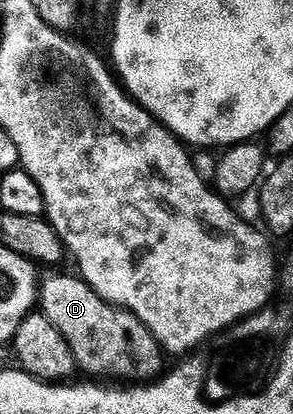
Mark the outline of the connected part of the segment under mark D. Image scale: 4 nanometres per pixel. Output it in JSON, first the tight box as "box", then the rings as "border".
{"box":[40,274,164,380],"border":[[[58,274],[40,284],[40,310],[67,341],[77,365],[90,376],[111,374],[111,379],[126,380],[126,370],[138,366],[141,372],[150,362],[164,362],[164,351],[144,323],[126,309],[102,299],[81,277]]]}

